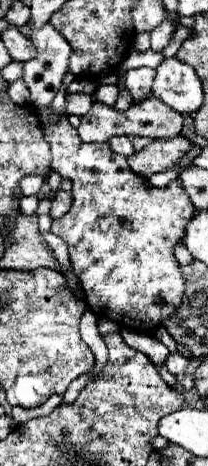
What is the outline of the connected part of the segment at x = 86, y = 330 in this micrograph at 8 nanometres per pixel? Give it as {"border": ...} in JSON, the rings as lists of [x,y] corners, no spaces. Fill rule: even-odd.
{"border":[[[87,310],[83,316],[81,316],[81,338],[85,340],[85,344],[91,348],[91,352],[95,354],[95,374],[93,374],[93,378],[97,378],[97,374],[101,372],[101,368],[103,368],[103,364],[107,362],[107,346],[105,346],[105,342],[101,340],[101,336],[99,336],[99,330],[97,330],[97,316],[91,312],[91,310]]]}

